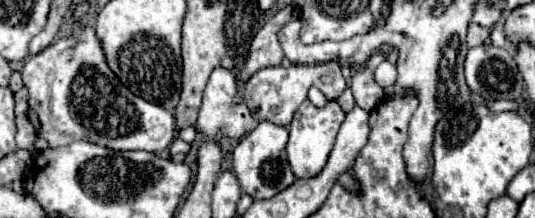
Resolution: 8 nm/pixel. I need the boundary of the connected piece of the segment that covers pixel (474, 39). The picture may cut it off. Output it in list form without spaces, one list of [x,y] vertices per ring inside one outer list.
[[[472,23],[470,29],[468,29],[468,47],[476,47],[476,45],[486,43],[488,35],[490,35],[490,29],[488,27],[482,27],[482,25]]]

